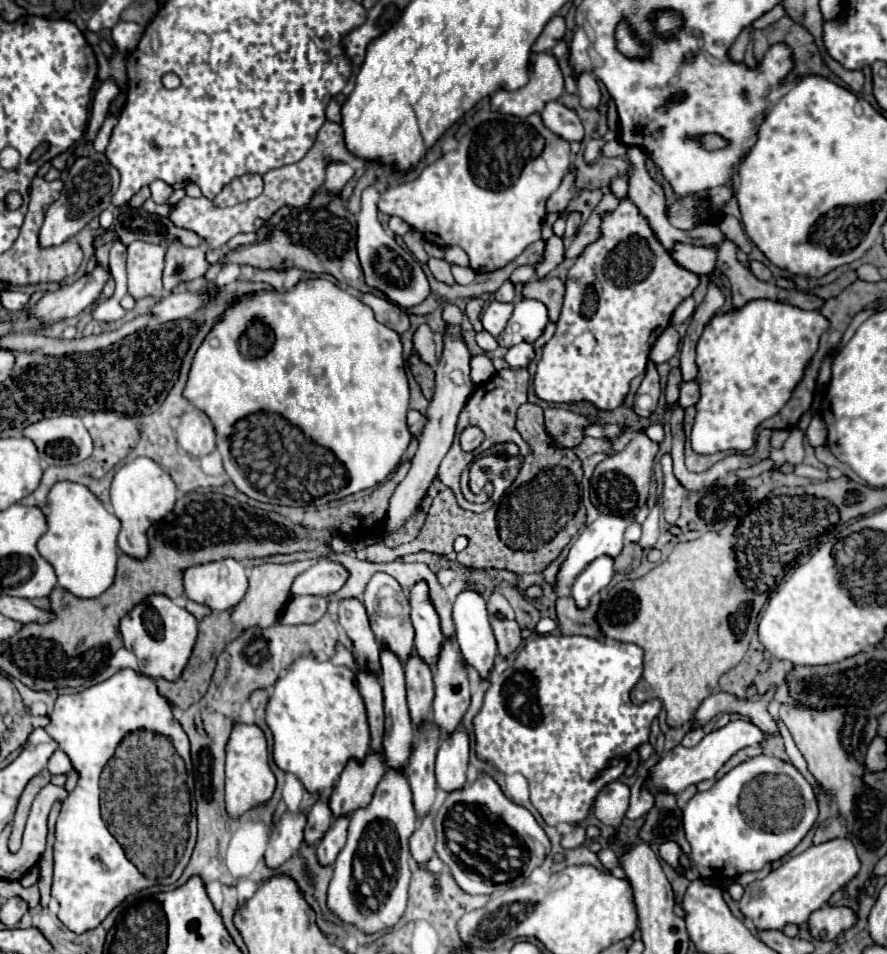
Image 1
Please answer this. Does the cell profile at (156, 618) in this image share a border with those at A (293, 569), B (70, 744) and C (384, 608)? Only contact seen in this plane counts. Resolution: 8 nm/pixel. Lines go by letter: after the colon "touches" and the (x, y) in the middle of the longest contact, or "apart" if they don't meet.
A: touches (187, 662)
B: touches (146, 675)
C: apart

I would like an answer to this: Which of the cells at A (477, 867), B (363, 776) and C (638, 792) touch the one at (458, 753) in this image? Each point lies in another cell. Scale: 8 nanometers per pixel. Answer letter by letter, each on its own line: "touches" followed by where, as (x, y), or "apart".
A: touches (456, 789)
B: apart
C: apart

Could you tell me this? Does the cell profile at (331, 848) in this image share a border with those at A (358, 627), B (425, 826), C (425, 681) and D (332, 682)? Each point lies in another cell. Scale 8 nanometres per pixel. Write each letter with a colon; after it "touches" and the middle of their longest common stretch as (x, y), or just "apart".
A: apart
B: apart
C: apart
D: apart

